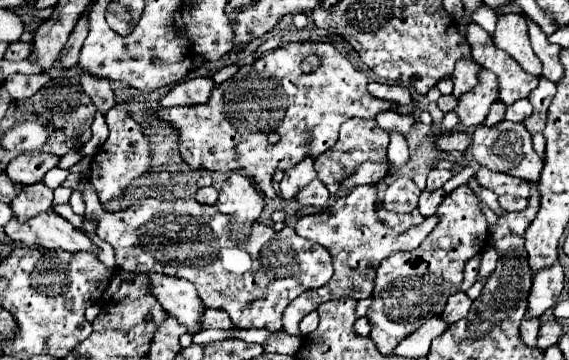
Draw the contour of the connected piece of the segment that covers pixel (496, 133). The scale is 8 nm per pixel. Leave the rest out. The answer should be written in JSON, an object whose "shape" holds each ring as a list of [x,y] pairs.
{"shape":[[[500,121],[492,127],[486,127],[486,125],[476,127],[472,137],[470,137],[470,153],[474,155],[474,159],[482,167],[488,167],[492,171],[508,173],[508,175],[514,175],[514,177],[520,177],[520,179],[526,179],[526,181],[538,181],[540,179],[542,159],[532,149],[530,133],[526,131],[526,127],[522,123]]]}

